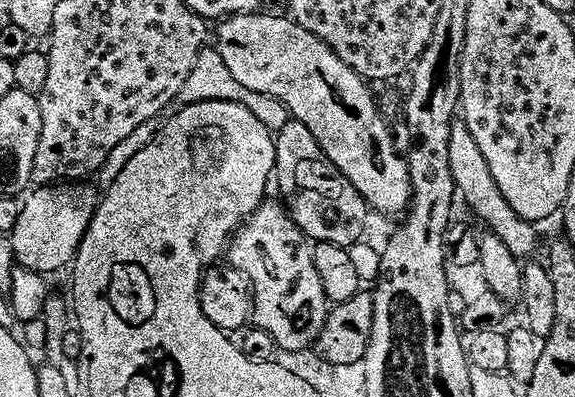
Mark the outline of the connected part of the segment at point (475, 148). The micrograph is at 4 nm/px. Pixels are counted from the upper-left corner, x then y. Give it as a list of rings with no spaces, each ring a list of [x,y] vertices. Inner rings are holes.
[[[461,117],[455,118],[452,125],[452,137],[448,141],[448,165],[452,165],[452,177],[457,194],[470,206],[470,211],[486,226],[489,234],[500,237],[509,251],[520,261],[526,261],[538,247],[538,230],[535,224],[529,223],[500,193],[500,185],[496,185],[496,177],[492,177],[492,169],[488,169],[488,160],[480,153],[480,145],[476,145],[476,137],[468,133],[466,122]]]

